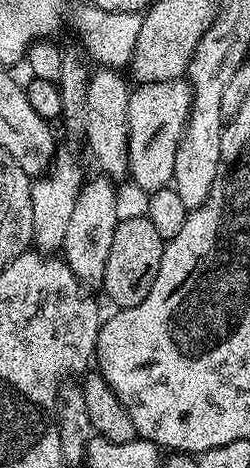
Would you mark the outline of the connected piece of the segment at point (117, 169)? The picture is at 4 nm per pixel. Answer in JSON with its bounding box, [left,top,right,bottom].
[84,67,131,179]

